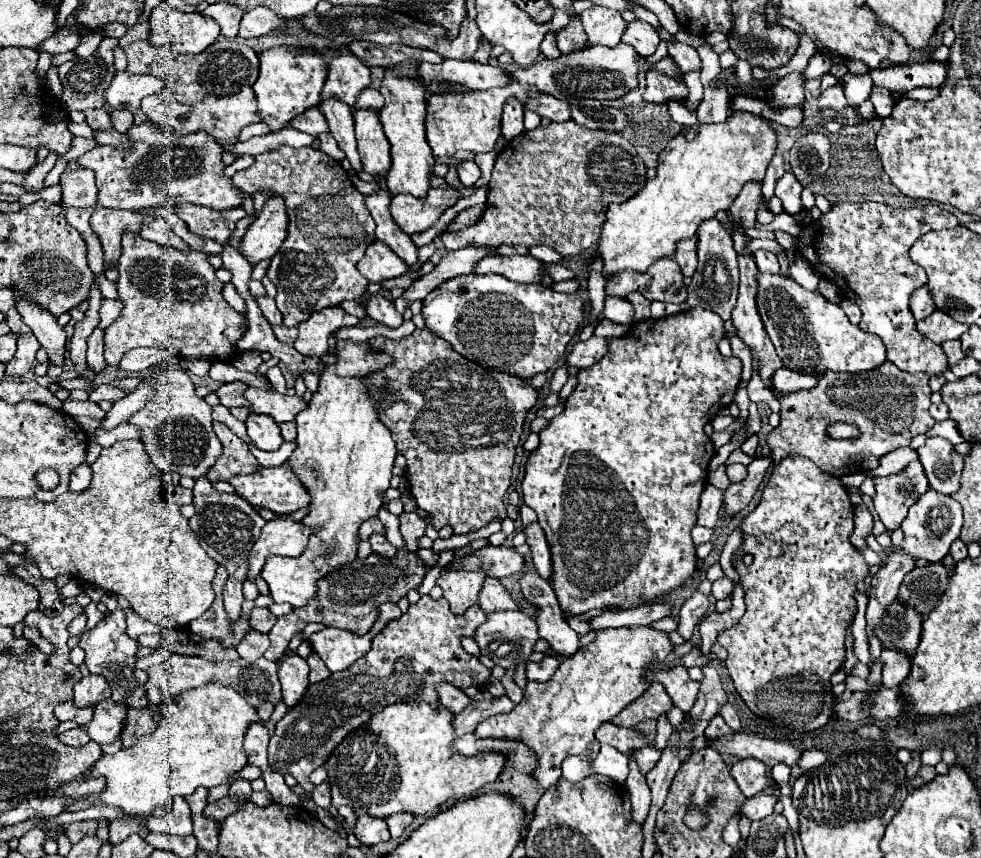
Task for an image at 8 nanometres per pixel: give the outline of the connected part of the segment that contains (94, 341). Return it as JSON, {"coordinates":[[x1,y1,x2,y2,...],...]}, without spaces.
{"coordinates":[[93,329,91,337,89,337,87,363,93,373,101,373,107,367,107,363,103,359,103,333,101,333,101,329]]}

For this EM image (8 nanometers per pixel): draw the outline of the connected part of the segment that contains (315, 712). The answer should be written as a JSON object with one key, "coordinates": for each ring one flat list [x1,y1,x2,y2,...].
{"coordinates":[[429,595,421,597,415,605,409,605,409,611,399,617,397,621,391,621,375,639,371,651,361,657,355,665,351,665,347,671,333,673,327,681,309,685,305,697,301,703,287,711,287,715,275,725,275,733,269,741,269,765,273,771,281,775,293,775,301,787,313,787,309,781,309,775,313,769,321,767,333,753,333,749,359,725,367,723,375,713,383,711,385,705,393,703,407,703,407,701,427,701,431,705,437,705,437,693,435,685,439,681,449,681,451,685,463,689,463,687,483,687,485,681,491,675,491,669,479,663,475,655,469,655,461,647,461,637,473,637,475,629,485,621,487,615,481,609,479,603,475,603,465,615,453,615,449,609,449,603,445,599,433,601]]}

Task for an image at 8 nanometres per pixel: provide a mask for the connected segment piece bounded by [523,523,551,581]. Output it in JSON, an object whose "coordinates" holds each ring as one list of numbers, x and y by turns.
{"coordinates":[[539,523,525,525,523,533,527,537,527,545,531,547,531,557,533,557,535,569,539,571,539,575,543,579,549,581,549,577,551,577,551,553,549,553,549,545,547,545,547,539,545,539,541,525]]}

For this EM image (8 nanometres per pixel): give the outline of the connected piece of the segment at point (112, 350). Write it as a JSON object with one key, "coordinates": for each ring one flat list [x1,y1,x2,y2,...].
{"coordinates":[[125,233,125,237,121,237,117,271,117,291,125,309,123,315,105,329,105,359,109,365,119,365,123,355,137,347,155,347,165,349,175,357,205,357,209,361,229,361,235,355,235,341,243,335,243,315,239,315,223,299,223,283,215,277,215,269,209,265,207,253,195,249,177,251,145,241,135,233]]}

